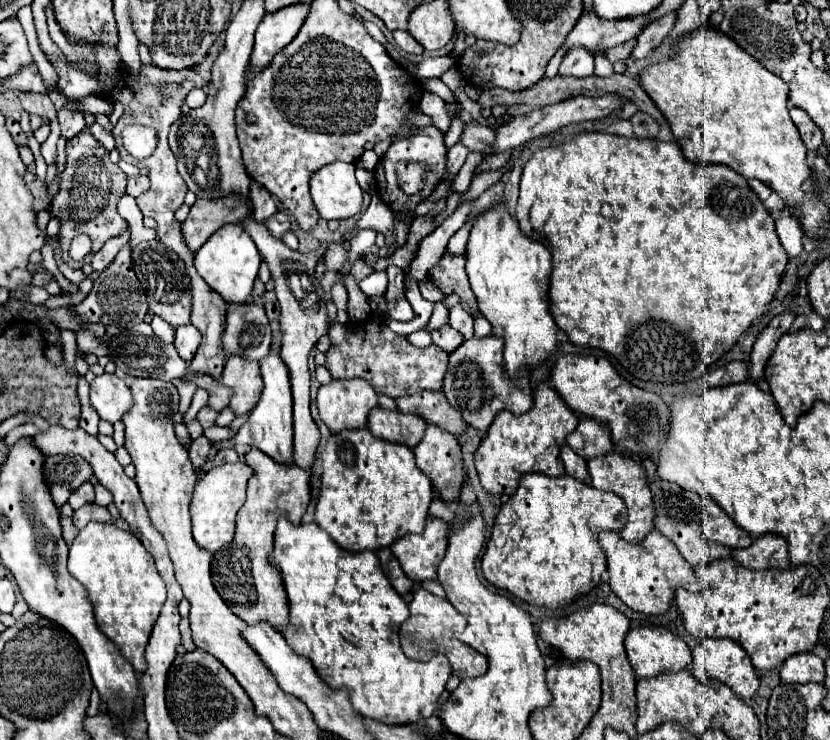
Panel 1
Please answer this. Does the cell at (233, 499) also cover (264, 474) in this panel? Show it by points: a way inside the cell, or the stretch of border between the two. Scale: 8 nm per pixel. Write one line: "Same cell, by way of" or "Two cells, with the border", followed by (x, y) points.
Two cells, with the border (233, 539), (236, 532), (236, 515), (241, 506), (246, 502), (247, 486), (249, 480), (254, 476), (253, 468), (244, 461)

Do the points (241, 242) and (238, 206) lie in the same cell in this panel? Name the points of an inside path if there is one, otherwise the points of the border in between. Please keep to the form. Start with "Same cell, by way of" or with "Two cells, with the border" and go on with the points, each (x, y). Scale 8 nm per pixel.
Two cells, with the border (195, 253), (201, 249), (201, 246), (219, 228), (225, 227), (225, 224), (241, 223)

